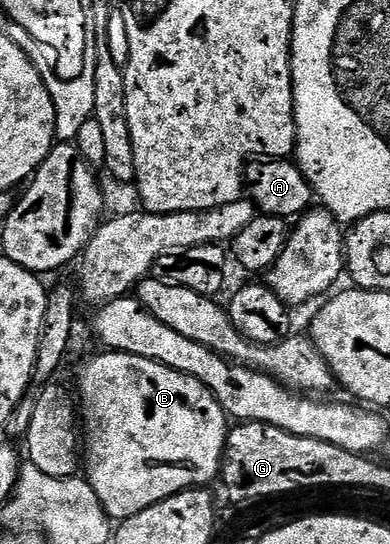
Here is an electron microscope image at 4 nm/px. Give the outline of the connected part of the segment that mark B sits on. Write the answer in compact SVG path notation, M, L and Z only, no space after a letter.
M101 352L105 354L101 354L98 358L93 358L89 363L86 364L85 367L81 370L81 400L79 396L79 410L83 415L83 470L87 475L87 481L91 484L91 488L95 492L95 496L99 496L99 500L103 504L103 508L105 509L106 514L109 515L110 519L113 520L124 520L130 518L131 516L135 516L139 512L143 512L147 508L151 508L157 502L162 502L163 500L167 500L171 496L175 496L179 492L183 492L184 490L191 490L194 488L205 488L210 484L208 482L216 483L218 481L219 475L221 473L221 459L225 456L225 439L229 437L230 427L228 425L225 426L225 422L227 423L227 415L225 409L223 409L219 403L217 403L217 398L214 394L209 391L209 389L203 385L199 380L195 380L191 376L187 376L186 374L180 374L178 370L172 370L171 368L167 368L163 363L156 362L155 360L147 360L143 356L139 356L138 354L123 354L120 352Z

